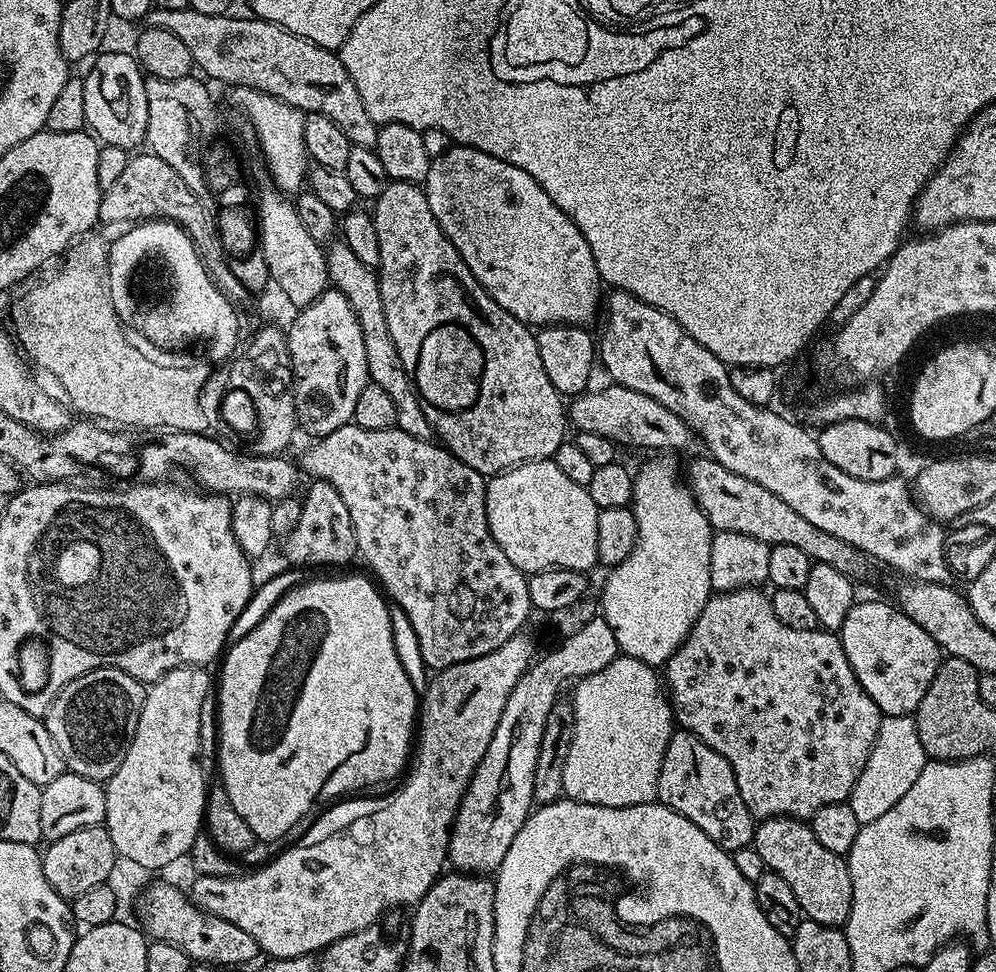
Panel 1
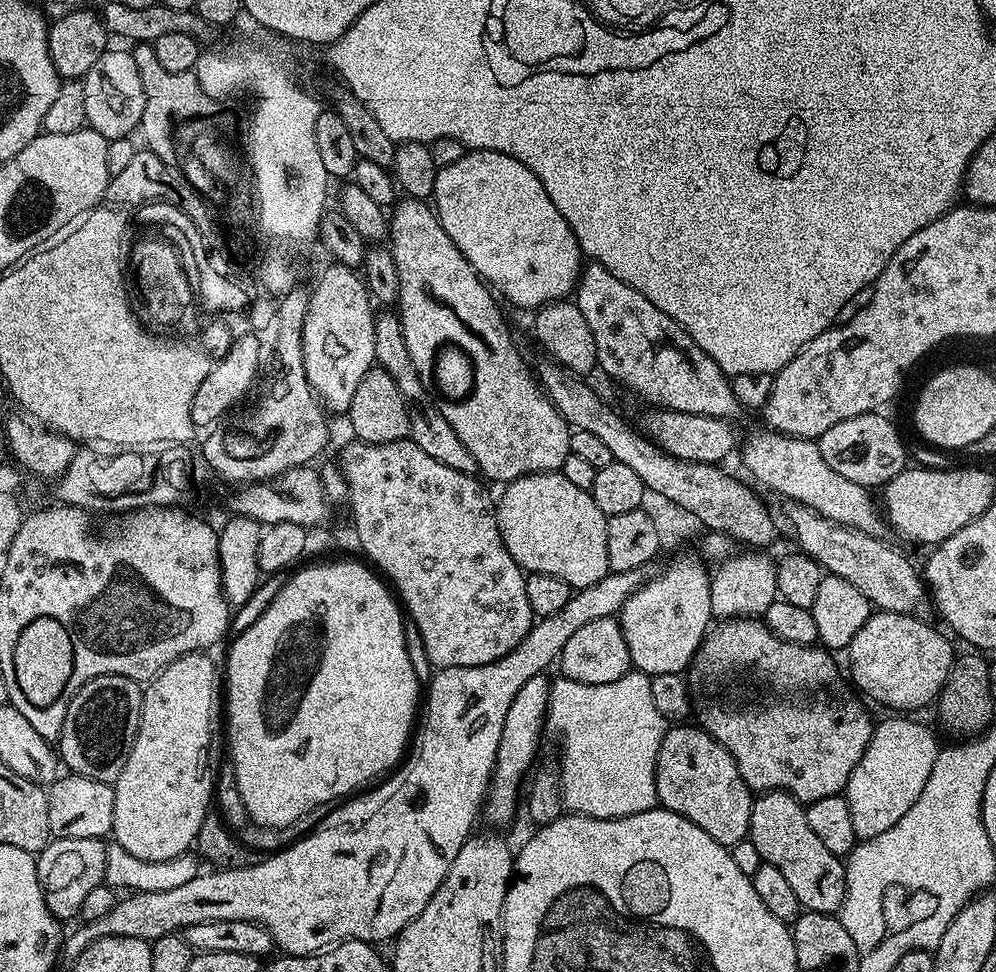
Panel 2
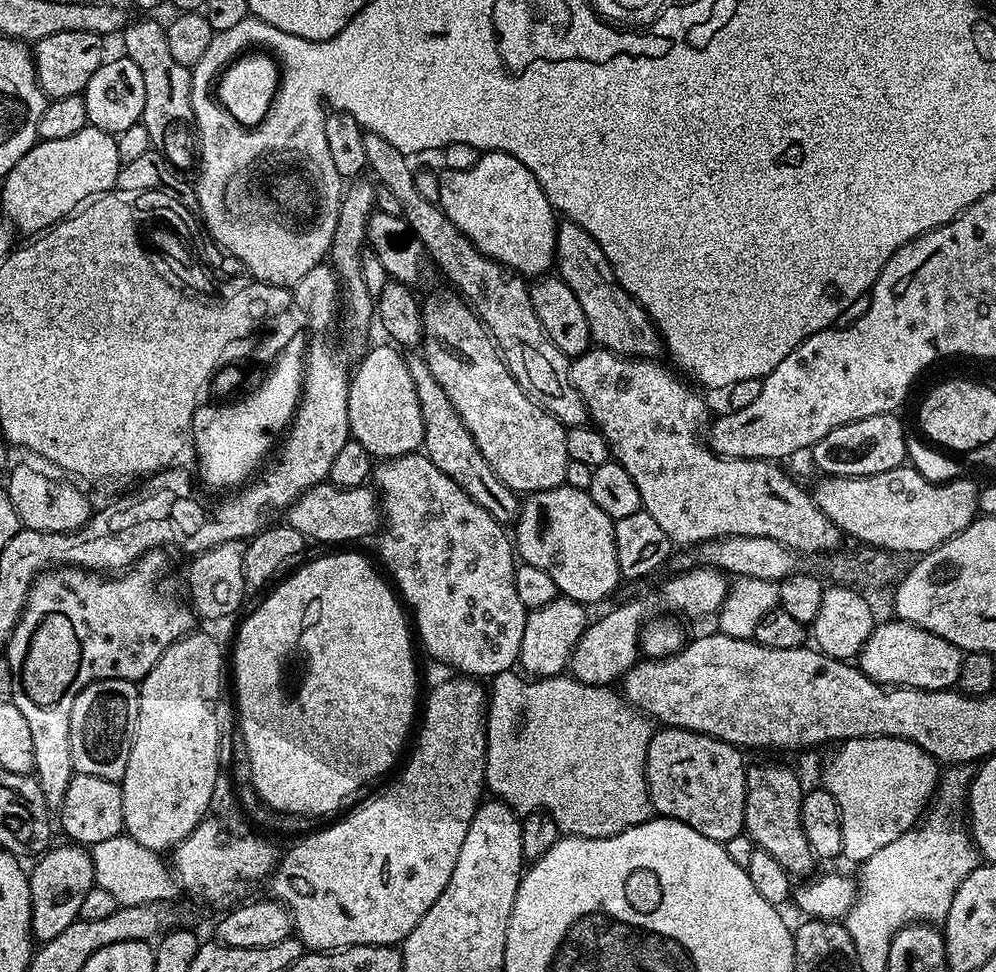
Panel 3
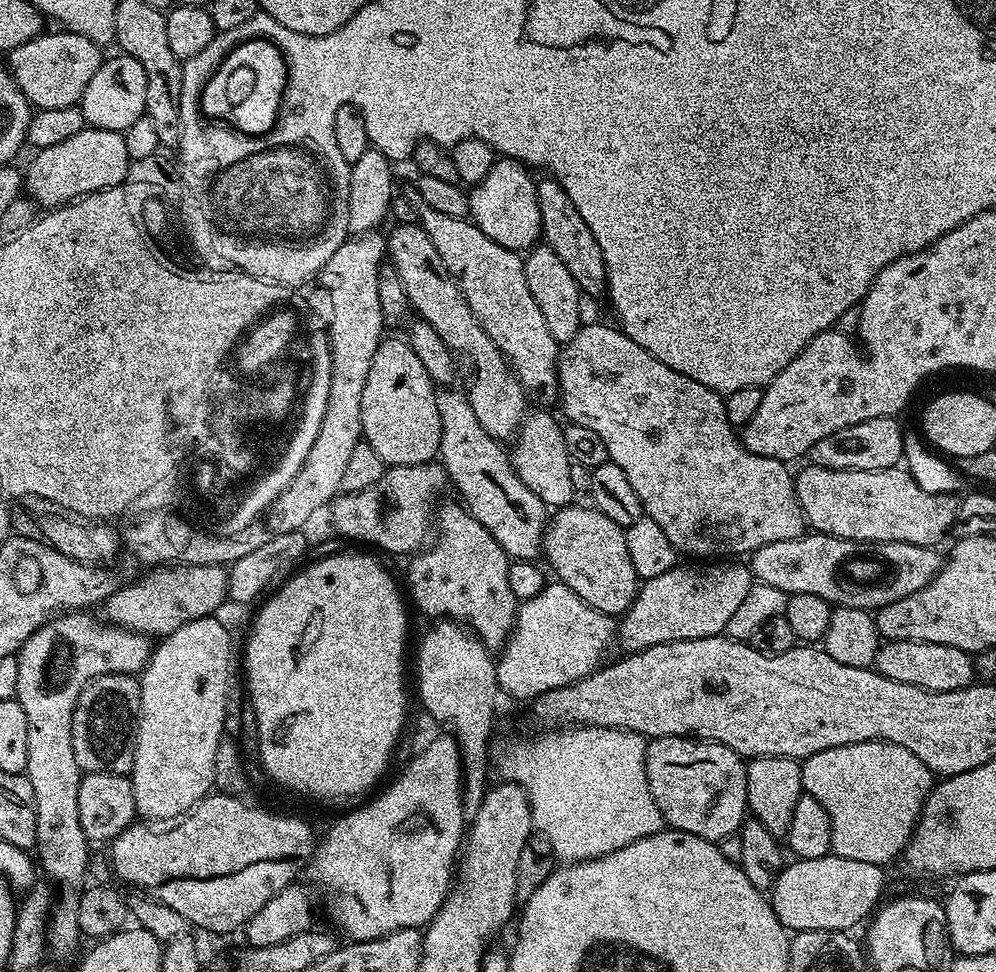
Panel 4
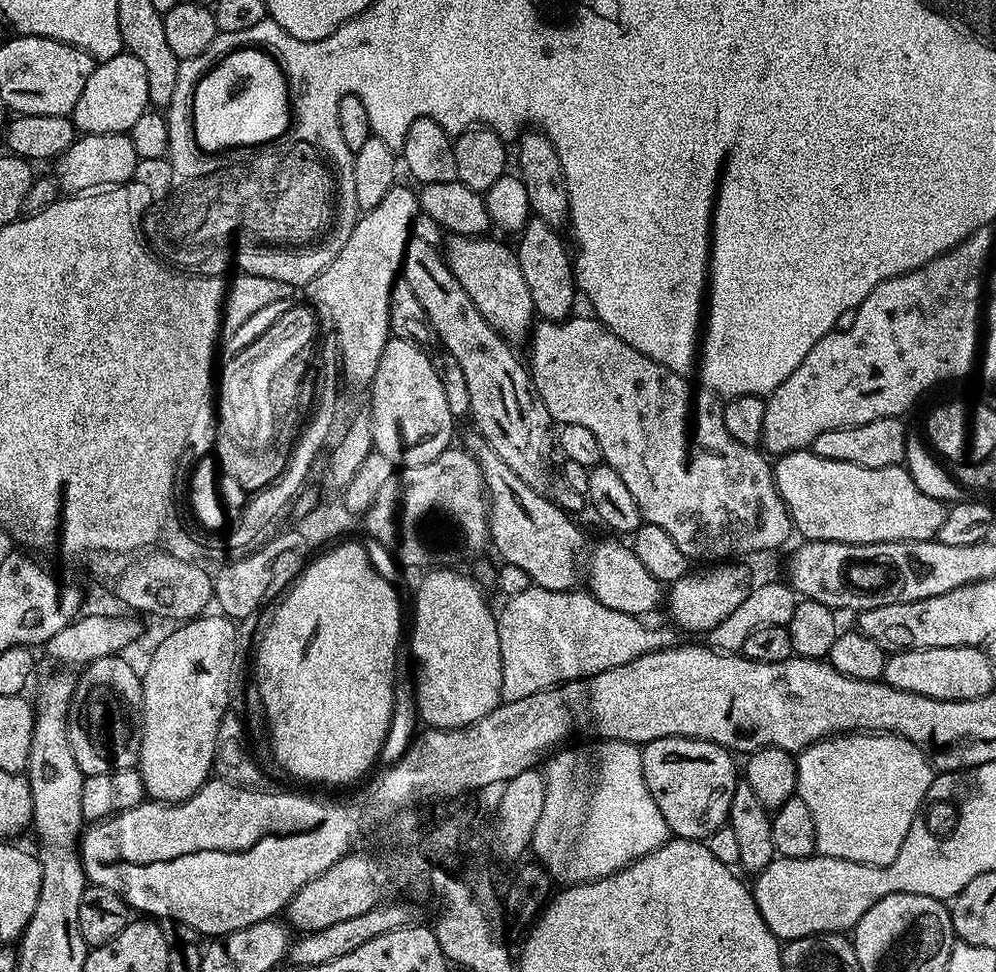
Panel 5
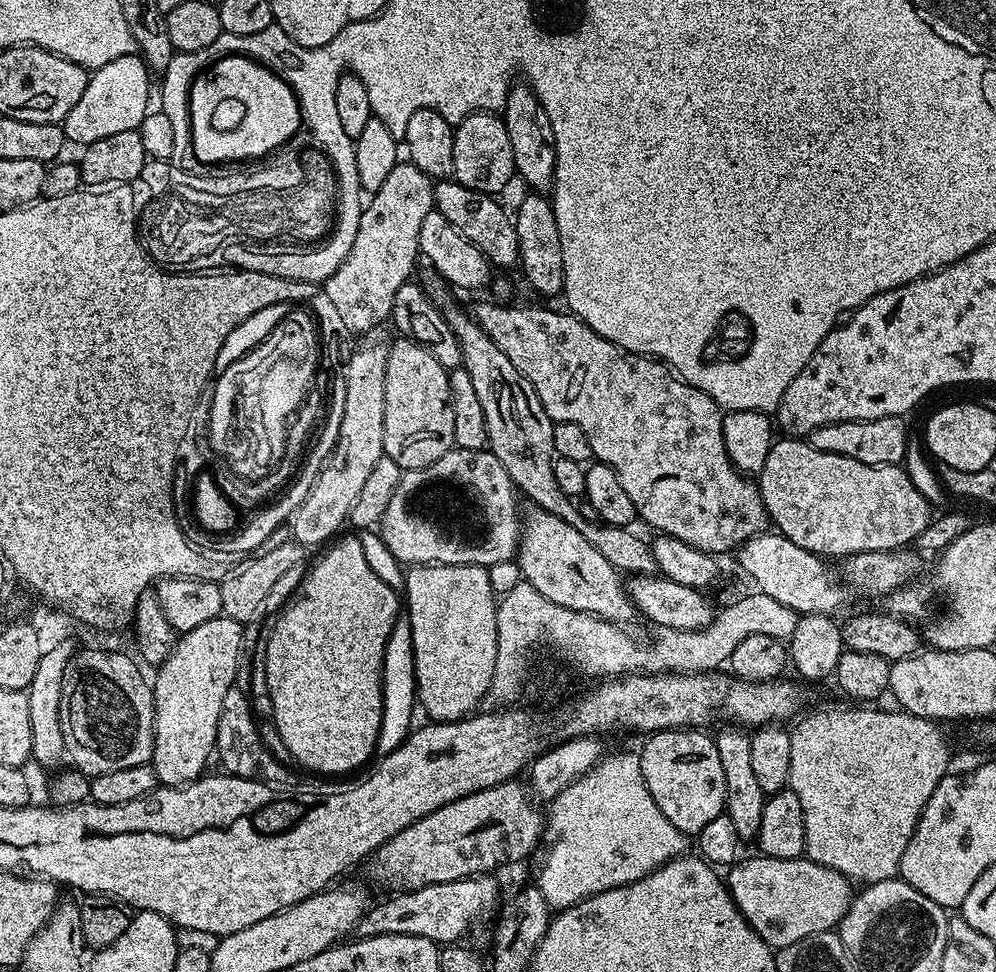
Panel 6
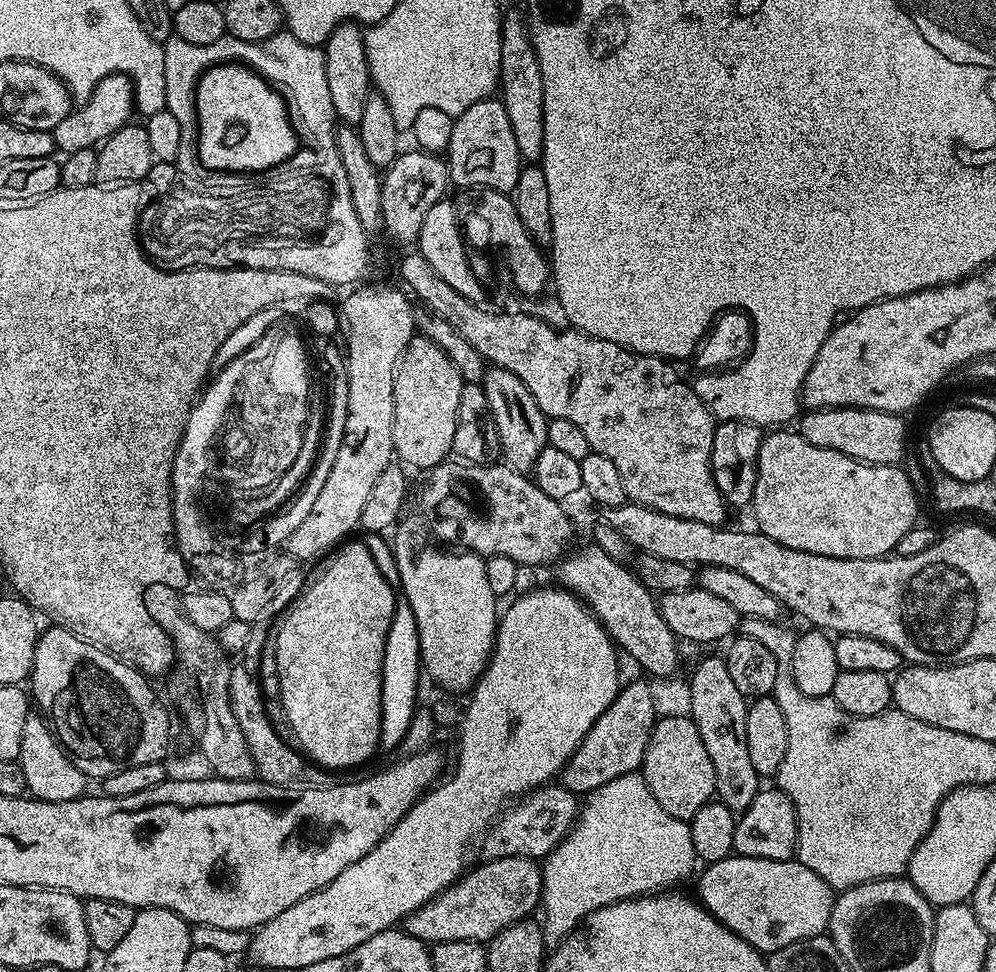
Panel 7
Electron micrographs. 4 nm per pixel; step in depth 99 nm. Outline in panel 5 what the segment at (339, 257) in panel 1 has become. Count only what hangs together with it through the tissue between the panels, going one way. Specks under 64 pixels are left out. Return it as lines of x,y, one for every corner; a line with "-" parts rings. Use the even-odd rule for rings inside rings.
469,431
468,437
462,441
463,447
471,452
478,466
482,470
484,487
488,497
488,525
490,527
490,544
497,550
500,560
503,563
519,566
529,574
533,585
540,586
552,591
566,591
573,589
576,585
578,570
578,558
584,542
584,538
579,528
574,524
575,520
553,499
550,499
545,493
533,490
527,486
522,478
515,474
514,470
507,466
498,454
494,454
492,447
480,437
479,432

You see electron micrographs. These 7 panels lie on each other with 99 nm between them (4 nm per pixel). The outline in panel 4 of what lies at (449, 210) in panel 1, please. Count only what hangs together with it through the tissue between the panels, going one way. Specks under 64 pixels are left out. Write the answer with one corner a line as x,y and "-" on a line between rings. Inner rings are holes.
497,159
490,174
486,174
482,182
471,185
468,192
468,216
478,226
478,230
486,234
486,238
494,238
494,242
506,246
512,252
524,254
528,249
535,248
542,236
542,214
538,210
533,173
519,160

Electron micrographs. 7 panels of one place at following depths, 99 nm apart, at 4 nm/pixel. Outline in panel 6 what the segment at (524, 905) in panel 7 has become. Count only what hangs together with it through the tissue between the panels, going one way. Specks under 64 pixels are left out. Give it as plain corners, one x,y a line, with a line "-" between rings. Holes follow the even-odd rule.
485,874
471,876
465,880
438,882
421,888
397,891
389,895
392,896
389,900
384,900
378,905
375,903
364,913
364,917
356,924
355,935
363,938
386,934
410,934
418,938
430,938
441,946
463,941
464,935
471,930
472,923
479,916
491,917
497,911
502,895
500,896
500,888
496,885
496,878
495,875

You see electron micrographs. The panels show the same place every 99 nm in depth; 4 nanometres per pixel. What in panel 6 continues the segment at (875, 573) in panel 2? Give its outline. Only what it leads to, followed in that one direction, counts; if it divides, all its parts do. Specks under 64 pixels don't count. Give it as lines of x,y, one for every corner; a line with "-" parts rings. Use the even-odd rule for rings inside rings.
480,304
474,309
474,315
478,326
482,326
486,334
490,334
494,346
498,346
498,350
502,350
502,354
506,354
506,358
510,358
510,362
514,362
517,370
528,379
530,386
534,386
549,418
558,424
574,422
574,426
582,426
586,439
590,442
593,457
599,463
615,470
618,474
618,482
622,482
622,490
626,490
630,502
634,502
637,517
641,521
644,519
650,527
656,528
652,530
665,536
678,538
703,552
725,554
724,552
730,551
731,548
732,551
739,549
741,544
760,535
769,527
768,511
762,500
759,483
738,471
726,454
726,442
722,442
724,412
716,405
714,398
710,398
693,384
681,380
673,373
669,365
651,356
639,356
636,352
628,352
625,348
620,348
614,342
602,338
602,334
598,334
590,326
586,326
586,322
582,322
577,316
564,310
555,312
552,308
507,308
504,304

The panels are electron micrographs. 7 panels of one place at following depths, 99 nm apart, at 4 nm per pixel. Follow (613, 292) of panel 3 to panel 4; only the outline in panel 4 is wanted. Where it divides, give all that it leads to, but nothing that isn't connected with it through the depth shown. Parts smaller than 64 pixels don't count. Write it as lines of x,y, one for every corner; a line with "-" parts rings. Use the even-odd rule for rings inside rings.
550,175
536,180
536,193
538,210
542,214
543,243
549,244
554,254
558,254
559,260
565,264
566,270
570,270
574,282
578,282
580,291
585,297
603,297
606,292
606,273
602,250
594,234
590,234
590,226
586,226
582,214
578,214
574,202
570,202
570,194
566,194
566,190
562,190
562,186

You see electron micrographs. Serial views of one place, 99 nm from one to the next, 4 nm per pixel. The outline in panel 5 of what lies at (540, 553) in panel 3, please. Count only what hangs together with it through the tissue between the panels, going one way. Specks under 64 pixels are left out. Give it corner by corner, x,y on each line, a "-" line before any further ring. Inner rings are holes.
600,540
592,548
588,556
588,585
587,591
591,596
613,610
622,611
639,618
646,617
647,612
652,612
656,607
661,607
666,592
658,578
638,562
627,543
619,544
616,540

